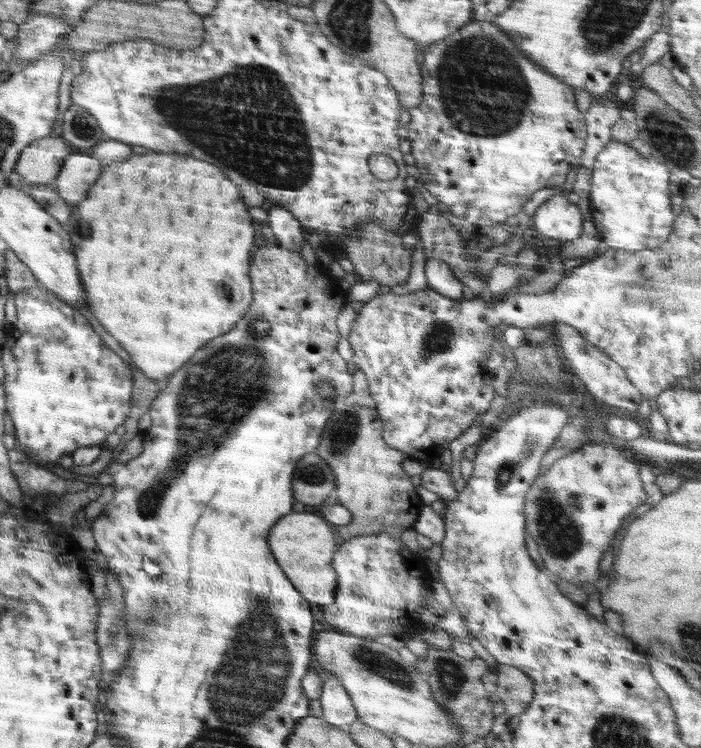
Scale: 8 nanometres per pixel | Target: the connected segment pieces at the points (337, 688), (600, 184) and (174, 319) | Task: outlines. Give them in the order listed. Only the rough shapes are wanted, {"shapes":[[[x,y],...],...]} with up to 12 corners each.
{"shapes":[[[336,675],[324,683],[322,719],[347,730],[357,714]],[[629,143],[597,154],[591,221],[601,249],[670,236],[670,168]],[[106,166],[68,231],[92,314],[164,383],[248,310],[240,188]]]}

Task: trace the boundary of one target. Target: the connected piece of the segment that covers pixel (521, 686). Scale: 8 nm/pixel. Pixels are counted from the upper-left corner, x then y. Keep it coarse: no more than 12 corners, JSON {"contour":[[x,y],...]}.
{"contour":[[505,664],[496,668],[495,694],[511,717],[534,696],[532,679]]}

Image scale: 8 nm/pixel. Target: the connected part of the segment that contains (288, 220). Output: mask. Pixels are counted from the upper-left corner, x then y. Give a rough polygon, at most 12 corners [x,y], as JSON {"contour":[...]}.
{"contour":[[288,207],[272,208],[268,226],[277,244],[300,251],[307,236]]}

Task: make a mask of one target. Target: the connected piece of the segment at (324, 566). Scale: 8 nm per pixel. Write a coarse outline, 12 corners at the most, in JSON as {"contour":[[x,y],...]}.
{"contour":[[308,508],[282,516],[268,545],[308,602],[332,604],[339,547]]}

